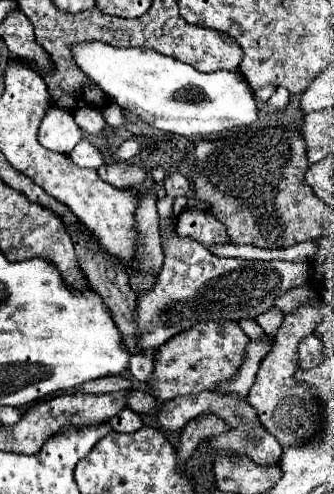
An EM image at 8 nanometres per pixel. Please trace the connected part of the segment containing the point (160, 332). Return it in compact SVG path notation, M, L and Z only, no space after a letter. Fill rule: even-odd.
M164 197L157 201L157 209L159 214L159 229L162 239L162 247L164 247L164 267L162 267L162 273L158 275L158 281L154 285L152 291L148 291L146 295L138 297L138 305L136 305L136 323L140 327L140 343L142 343L142 349L150 351L150 349L158 349L162 343L166 343L168 339L172 339L174 335L182 333L182 331L188 331L190 327L198 325L198 323L204 323L204 321L234 321L234 323L240 323L242 319L256 319L260 313L268 311L270 305L274 303L276 297L280 297L284 291L288 291L290 287L296 287L296 285L306 285L312 279L312 266L306 263L292 263L292 261L244 261L244 259L220 259L216 255L212 255L204 245L192 241L192 239L182 239L176 235L175 229L170 229L172 224L172 214L173 214L173 203L168 203L168 197Z

